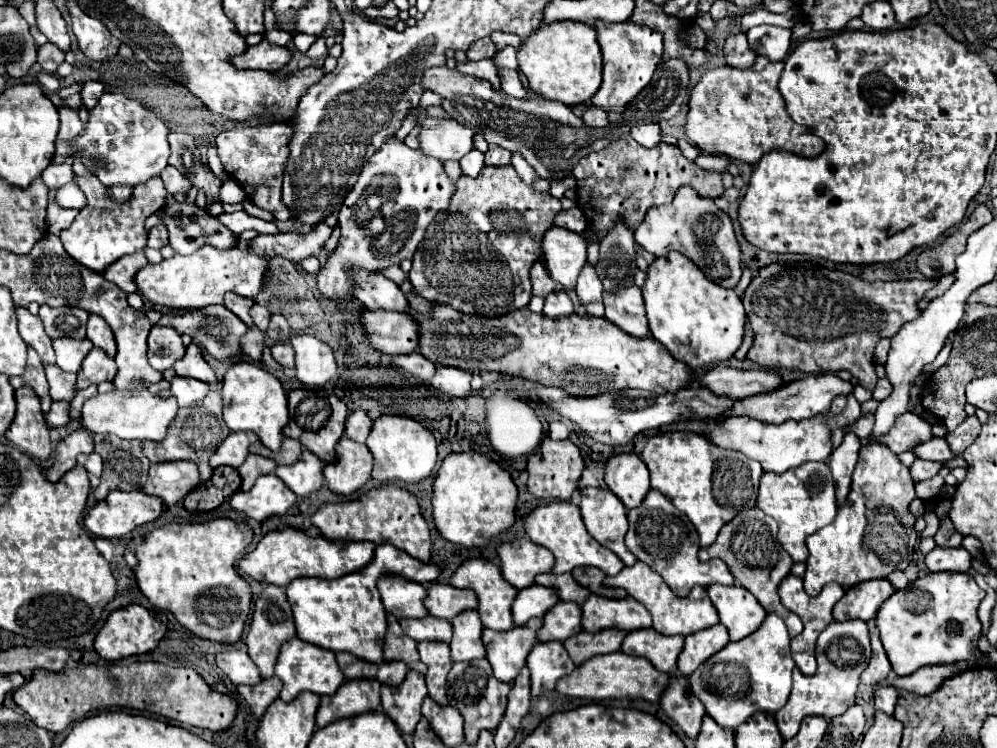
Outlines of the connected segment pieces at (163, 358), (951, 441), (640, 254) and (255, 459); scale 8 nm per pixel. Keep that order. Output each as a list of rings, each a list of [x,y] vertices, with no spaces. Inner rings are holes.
[[[153,326],[149,332],[149,364],[163,372],[185,352],[181,334],[173,326]]]
[[[967,416],[967,420],[963,424],[959,424],[953,432],[947,432],[945,440],[947,440],[951,452],[955,456],[959,456],[965,452],[965,448],[969,444],[973,444],[973,440],[979,436],[979,432],[981,432],[981,424],[979,424],[977,416]]]
[[[637,246],[637,266],[639,266],[639,270],[647,272],[649,266],[653,264],[653,260],[655,260],[653,254],[649,254],[649,252],[645,252],[641,246]]]
[[[249,454],[247,460],[245,460],[245,464],[241,464],[241,468],[237,468],[239,474],[241,474],[241,478],[243,478],[241,490],[247,492],[249,488],[253,488],[255,480],[257,480],[259,476],[273,474],[275,468],[277,468],[277,464],[275,464],[273,460],[269,460],[269,458],[261,458],[261,456],[257,456],[257,454]]]

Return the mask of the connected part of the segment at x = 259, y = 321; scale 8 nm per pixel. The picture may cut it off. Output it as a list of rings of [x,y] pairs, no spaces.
[[[255,304],[251,310],[249,310],[249,314],[253,316],[253,322],[255,322],[255,326],[259,328],[259,330],[267,330],[269,328],[269,320],[271,320],[271,312],[267,310],[267,308],[263,308],[263,306],[259,306],[259,304]]]

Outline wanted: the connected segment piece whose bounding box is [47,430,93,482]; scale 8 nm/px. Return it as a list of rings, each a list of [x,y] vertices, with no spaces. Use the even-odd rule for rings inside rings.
[[[75,430],[69,436],[65,436],[55,450],[55,462],[49,468],[47,478],[51,482],[57,482],[75,466],[75,458],[79,454],[91,454],[93,452],[93,436],[87,430]]]

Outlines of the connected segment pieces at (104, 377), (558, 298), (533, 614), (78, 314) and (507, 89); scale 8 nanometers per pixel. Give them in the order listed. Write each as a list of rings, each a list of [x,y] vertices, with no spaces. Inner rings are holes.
[[[93,348],[89,356],[81,364],[81,372],[77,374],[77,390],[83,390],[91,384],[111,382],[117,374],[117,364],[111,356],[107,356],[101,348]]]
[[[553,292],[553,294],[549,294],[545,298],[545,308],[543,308],[545,316],[561,318],[561,316],[569,316],[573,312],[575,312],[573,302],[571,302],[571,298],[565,292]]]
[[[539,584],[523,588],[515,602],[513,602],[513,620],[517,626],[527,624],[531,618],[543,618],[555,604],[559,602],[559,596],[553,588],[545,588]]]
[[[41,306],[39,318],[49,338],[85,338],[89,314],[81,308],[49,308]]]
[[[505,70],[499,78],[501,78],[501,86],[503,86],[505,94],[509,94],[513,98],[519,98],[519,100],[529,100],[531,98],[527,94],[527,88],[521,84],[517,70]]]

